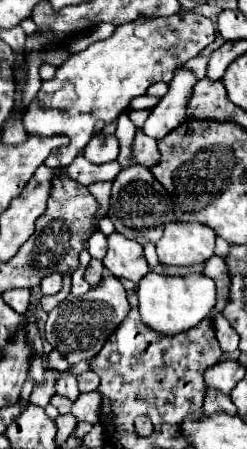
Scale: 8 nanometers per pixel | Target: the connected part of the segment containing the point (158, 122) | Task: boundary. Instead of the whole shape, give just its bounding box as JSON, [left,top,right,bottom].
[143,65,197,139]

